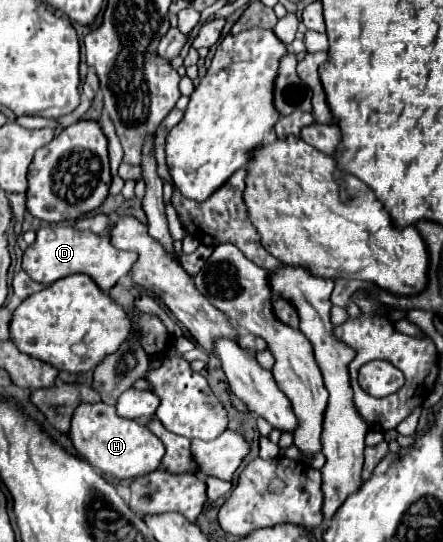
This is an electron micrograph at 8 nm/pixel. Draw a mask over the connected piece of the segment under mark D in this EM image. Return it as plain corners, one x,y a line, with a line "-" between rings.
61,222
44,226
37,230
35,242
23,252
21,268
35,280
45,286
57,282
59,278
65,278
69,274
89,274
93,282
103,290
109,292
121,276
127,276
137,256
133,252
117,250
111,246
109,236
97,236
93,232
79,232
73,228
73,224

